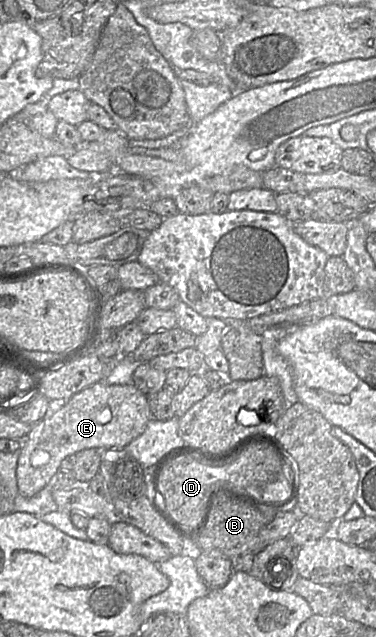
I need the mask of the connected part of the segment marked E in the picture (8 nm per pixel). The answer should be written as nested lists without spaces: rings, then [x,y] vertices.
[[[97,382],[73,395],[66,402],[52,402],[54,409],[42,421],[32,425],[30,433],[22,442],[21,454],[16,468],[18,493],[23,497],[33,497],[39,493],[59,471],[60,464],[69,455],[85,449],[124,449],[139,437],[152,418],[148,398],[133,384],[108,385]]]

